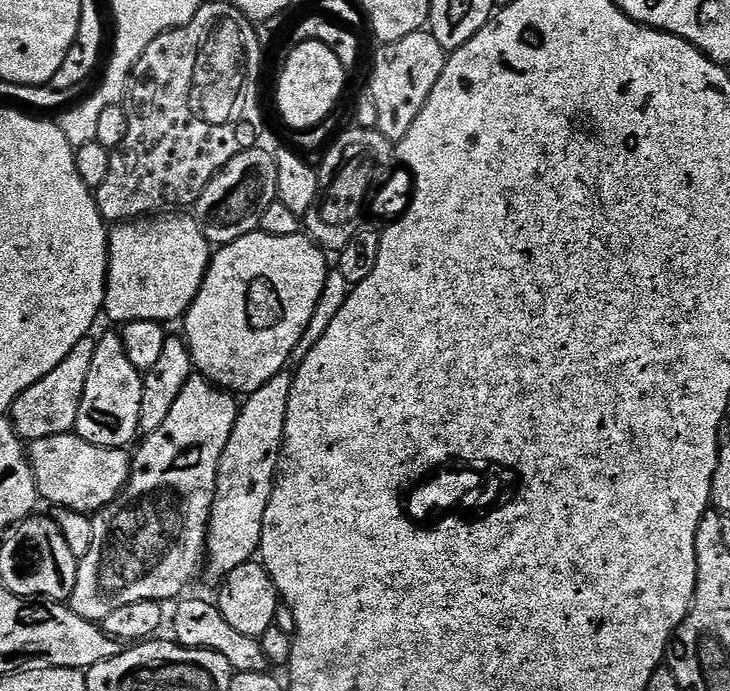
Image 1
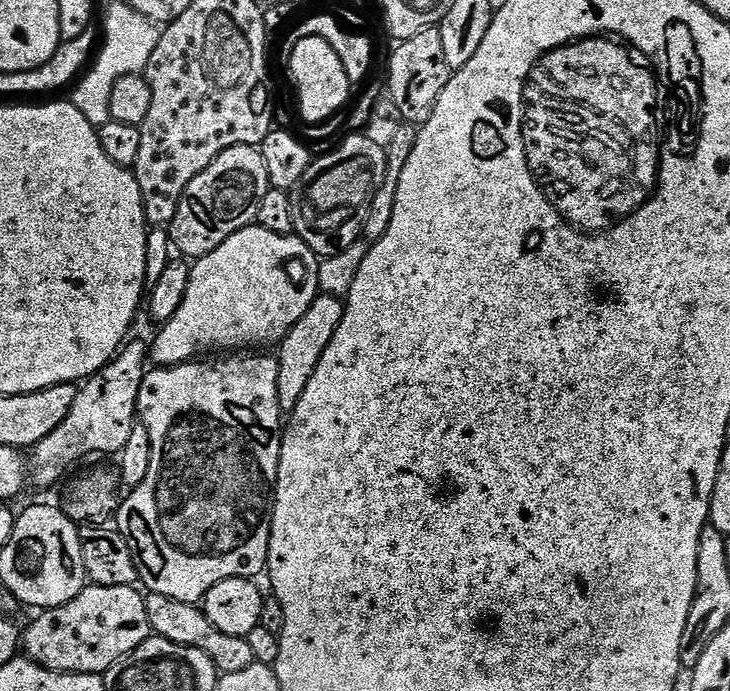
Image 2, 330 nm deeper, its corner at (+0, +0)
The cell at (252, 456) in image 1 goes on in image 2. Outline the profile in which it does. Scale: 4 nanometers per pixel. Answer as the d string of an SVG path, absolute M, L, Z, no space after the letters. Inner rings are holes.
M317 295L316 301L298 318L298 322L286 334L286 338L278 345L278 402L281 413L291 414L298 406L298 398L306 394L306 385L314 378L314 370L318 370L318 362L322 354L326 354L326 346L330 346L330 338L338 330L342 322L345 301L339 296Z

